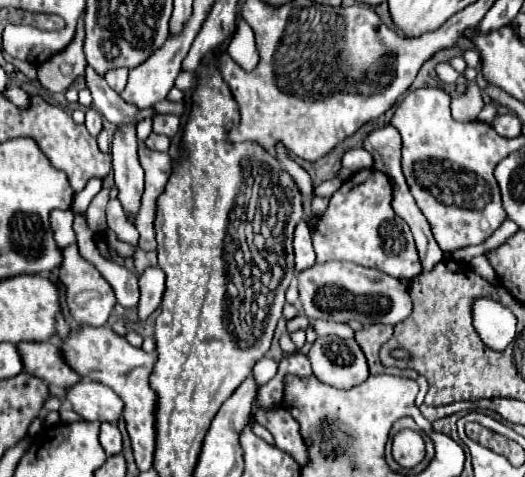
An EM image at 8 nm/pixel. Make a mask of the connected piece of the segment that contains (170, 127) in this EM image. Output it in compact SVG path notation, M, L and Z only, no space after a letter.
M158 114L154 116L154 132L174 138L180 130L180 118L176 114Z

